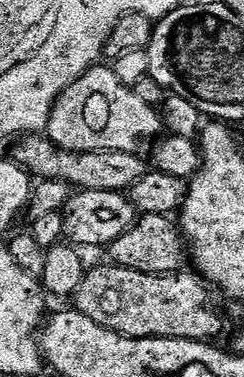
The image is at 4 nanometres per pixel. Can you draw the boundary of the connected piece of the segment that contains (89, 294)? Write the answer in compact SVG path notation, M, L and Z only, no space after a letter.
M92 266L73 296L74 310L89 321L130 339L218 340L215 338L223 331L223 319L211 300L212 288L198 274L184 269L173 275L150 275L106 266Z

